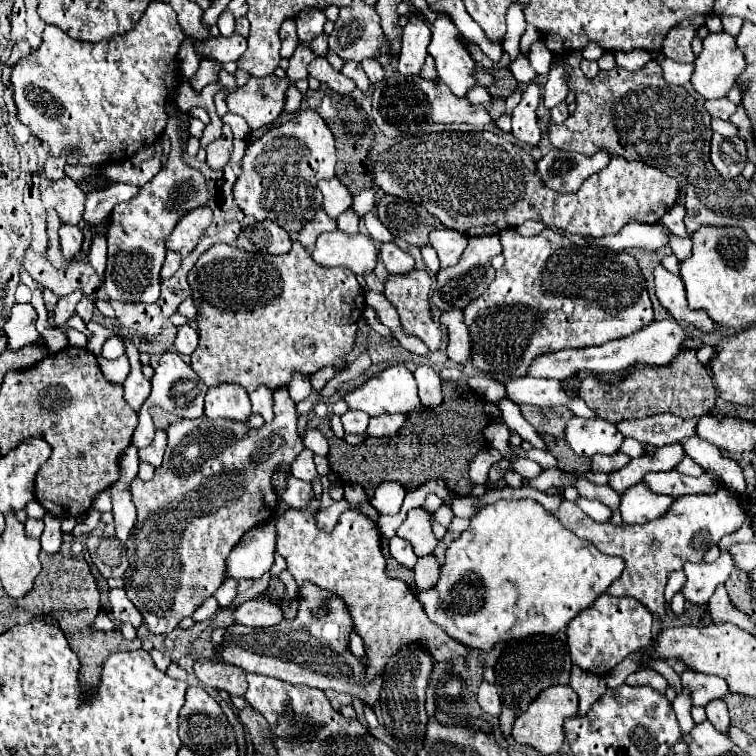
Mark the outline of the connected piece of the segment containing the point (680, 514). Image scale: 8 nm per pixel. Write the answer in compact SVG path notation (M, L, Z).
M719 489L713 495L683 495L677 497L671 505L671 513L667 517L659 517L659 521L643 523L643 525L621 525L615 527L607 523L595 523L589 519L577 503L563 501L557 511L553 511L567 529L571 529L581 539L587 539L597 545L601 553L619 555L625 559L625 571L619 581L611 585L609 595L627 595L641 601L651 613L665 615L665 599L663 589L667 583L667 575L675 569L681 569L685 561L699 563L705 551L721 541L721 537L737 531L747 513L741 507L741 501L731 495L727 489Z

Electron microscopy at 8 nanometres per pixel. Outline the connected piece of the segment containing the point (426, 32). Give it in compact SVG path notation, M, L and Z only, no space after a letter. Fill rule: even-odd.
M409 17L409 23L403 27L403 47L399 53L397 71L403 75L419 75L425 65L430 40L431 31L427 23Z

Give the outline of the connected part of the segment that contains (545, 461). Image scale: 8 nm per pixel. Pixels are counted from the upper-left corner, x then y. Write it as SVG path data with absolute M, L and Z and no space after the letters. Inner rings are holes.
M531 449L531 457L529 459L537 461L543 469L549 469L549 467L557 465L557 459L551 453L543 453L543 451L537 451L537 449Z

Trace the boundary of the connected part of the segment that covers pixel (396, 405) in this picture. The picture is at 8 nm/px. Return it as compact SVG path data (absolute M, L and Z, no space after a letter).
M395 365L381 371L377 377L369 379L359 389L347 393L345 401L349 403L349 409L359 409L369 415L411 415L413 411L421 409L413 373L403 365Z

